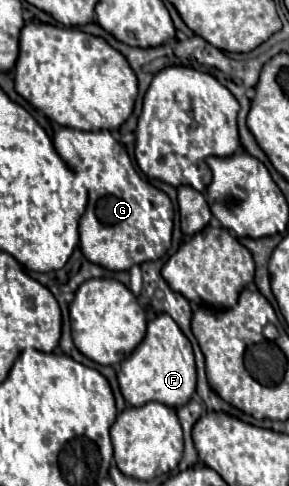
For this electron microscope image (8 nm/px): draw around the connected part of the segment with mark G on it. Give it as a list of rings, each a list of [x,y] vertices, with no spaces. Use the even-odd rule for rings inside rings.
[[[61,128],[53,142],[59,156],[75,172],[81,172],[89,192],[87,210],[79,222],[79,246],[85,258],[113,272],[161,258],[171,246],[173,204],[165,192],[139,176],[125,146],[107,130],[79,132]]]

